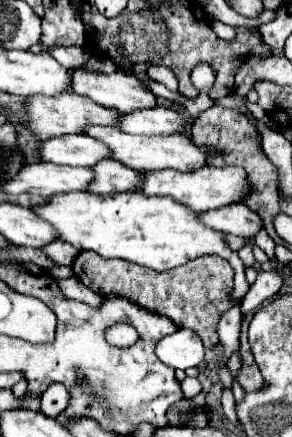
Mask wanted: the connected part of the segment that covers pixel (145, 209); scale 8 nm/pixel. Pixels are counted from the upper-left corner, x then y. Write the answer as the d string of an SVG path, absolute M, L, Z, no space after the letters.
M71 191L71 193L57 193L51 195L43 205L31 207L35 215L39 215L43 221L51 223L59 235L61 241L71 243L77 251L91 249L99 253L103 259L125 259L155 271L167 271L171 267L179 267L199 255L221 255L227 257L235 269L234 289L230 297L241 299L249 291L249 283L245 279L245 267L243 261L237 257L235 251L227 249L223 241L223 233L213 231L209 227L203 227L195 217L197 213L183 207L181 203L175 203L167 197L145 197L139 193L115 193L115 195L95 195L89 191Z

